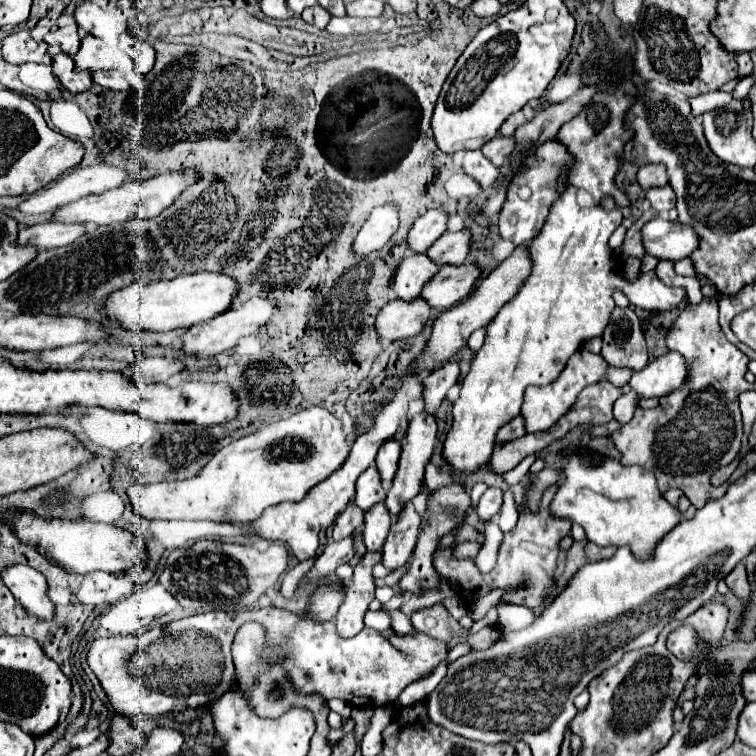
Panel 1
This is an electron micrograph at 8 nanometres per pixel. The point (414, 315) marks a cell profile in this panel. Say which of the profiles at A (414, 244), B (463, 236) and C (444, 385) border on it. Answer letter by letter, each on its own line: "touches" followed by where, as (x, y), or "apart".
A: apart
B: apart
C: apart

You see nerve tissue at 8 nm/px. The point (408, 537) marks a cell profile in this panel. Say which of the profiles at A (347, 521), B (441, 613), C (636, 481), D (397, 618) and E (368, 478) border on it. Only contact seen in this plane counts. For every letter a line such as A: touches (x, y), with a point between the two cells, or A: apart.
A: apart
B: apart
C: apart
D: apart
E: apart

